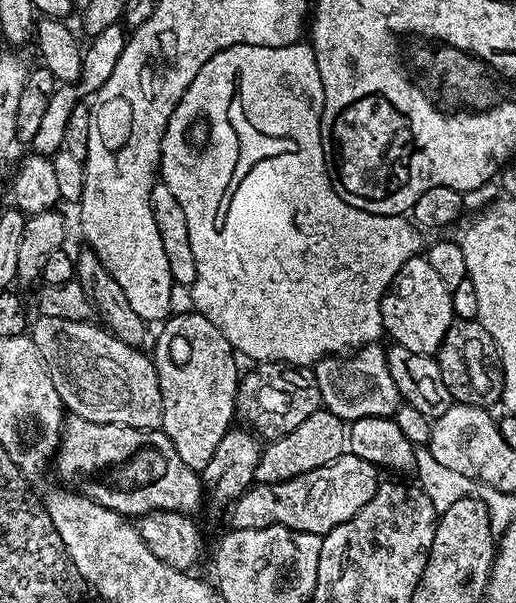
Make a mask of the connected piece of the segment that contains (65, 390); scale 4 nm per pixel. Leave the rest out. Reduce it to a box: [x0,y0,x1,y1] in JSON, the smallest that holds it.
[30,315,162,428]

